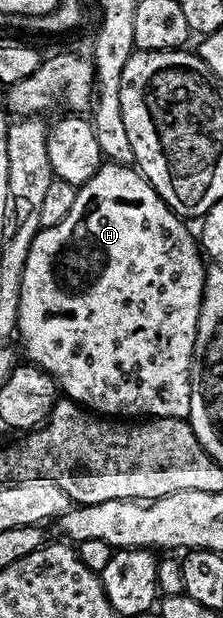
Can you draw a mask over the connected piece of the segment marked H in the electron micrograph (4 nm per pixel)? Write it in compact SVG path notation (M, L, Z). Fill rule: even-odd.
M105 162L86 184L78 187L75 203L71 210L67 210L67 218L63 218L63 222L55 222L55 226L42 228L35 234L31 248L27 250L26 265L23 266L16 335L19 340L21 336L20 347L23 349L24 359L42 368L57 383L58 389L82 408L105 418L170 416L183 420L188 417L191 410L189 367L193 361L195 330L199 322L201 299L205 293L207 260L199 247L198 237L194 233L192 236L185 224L188 223L169 209L167 202L163 202L161 195L149 185L147 178L136 167Z

